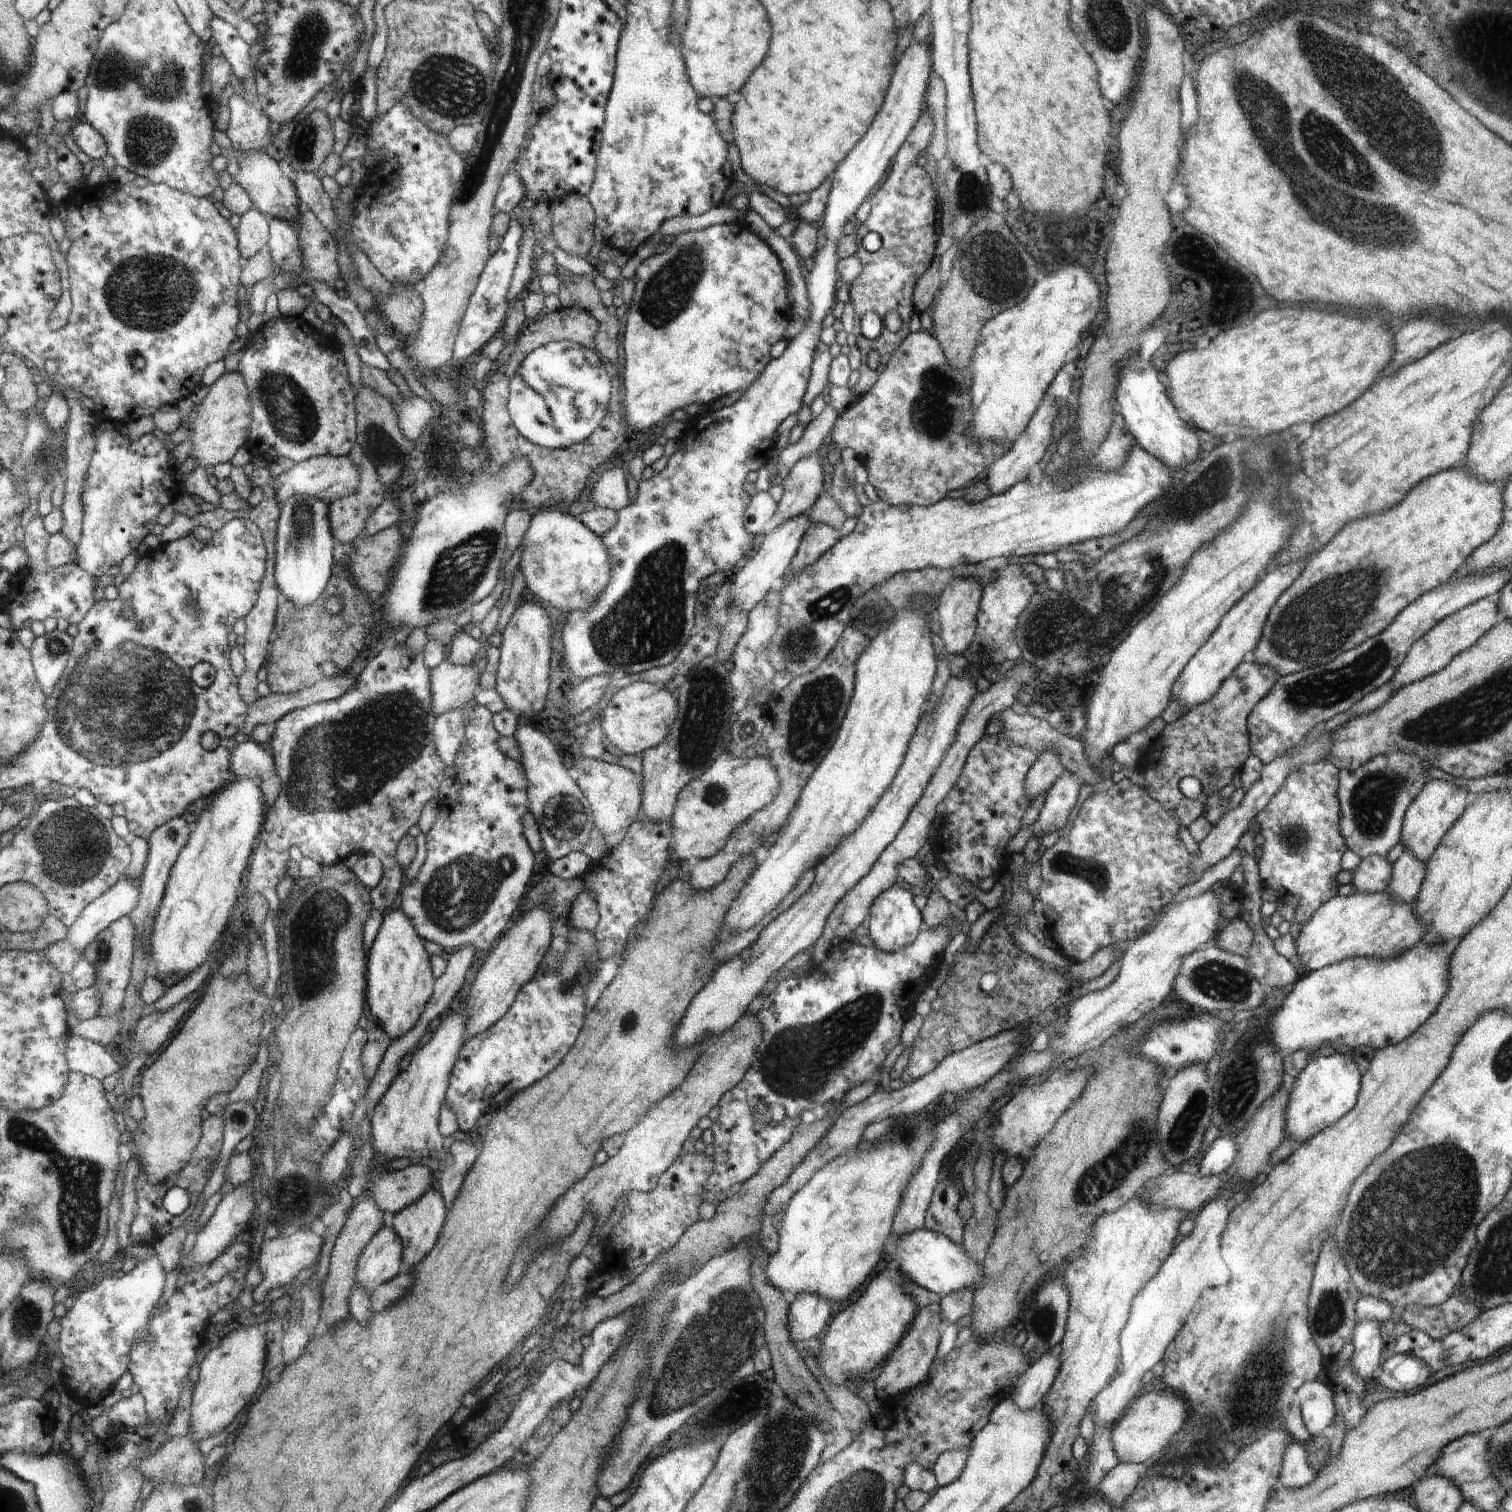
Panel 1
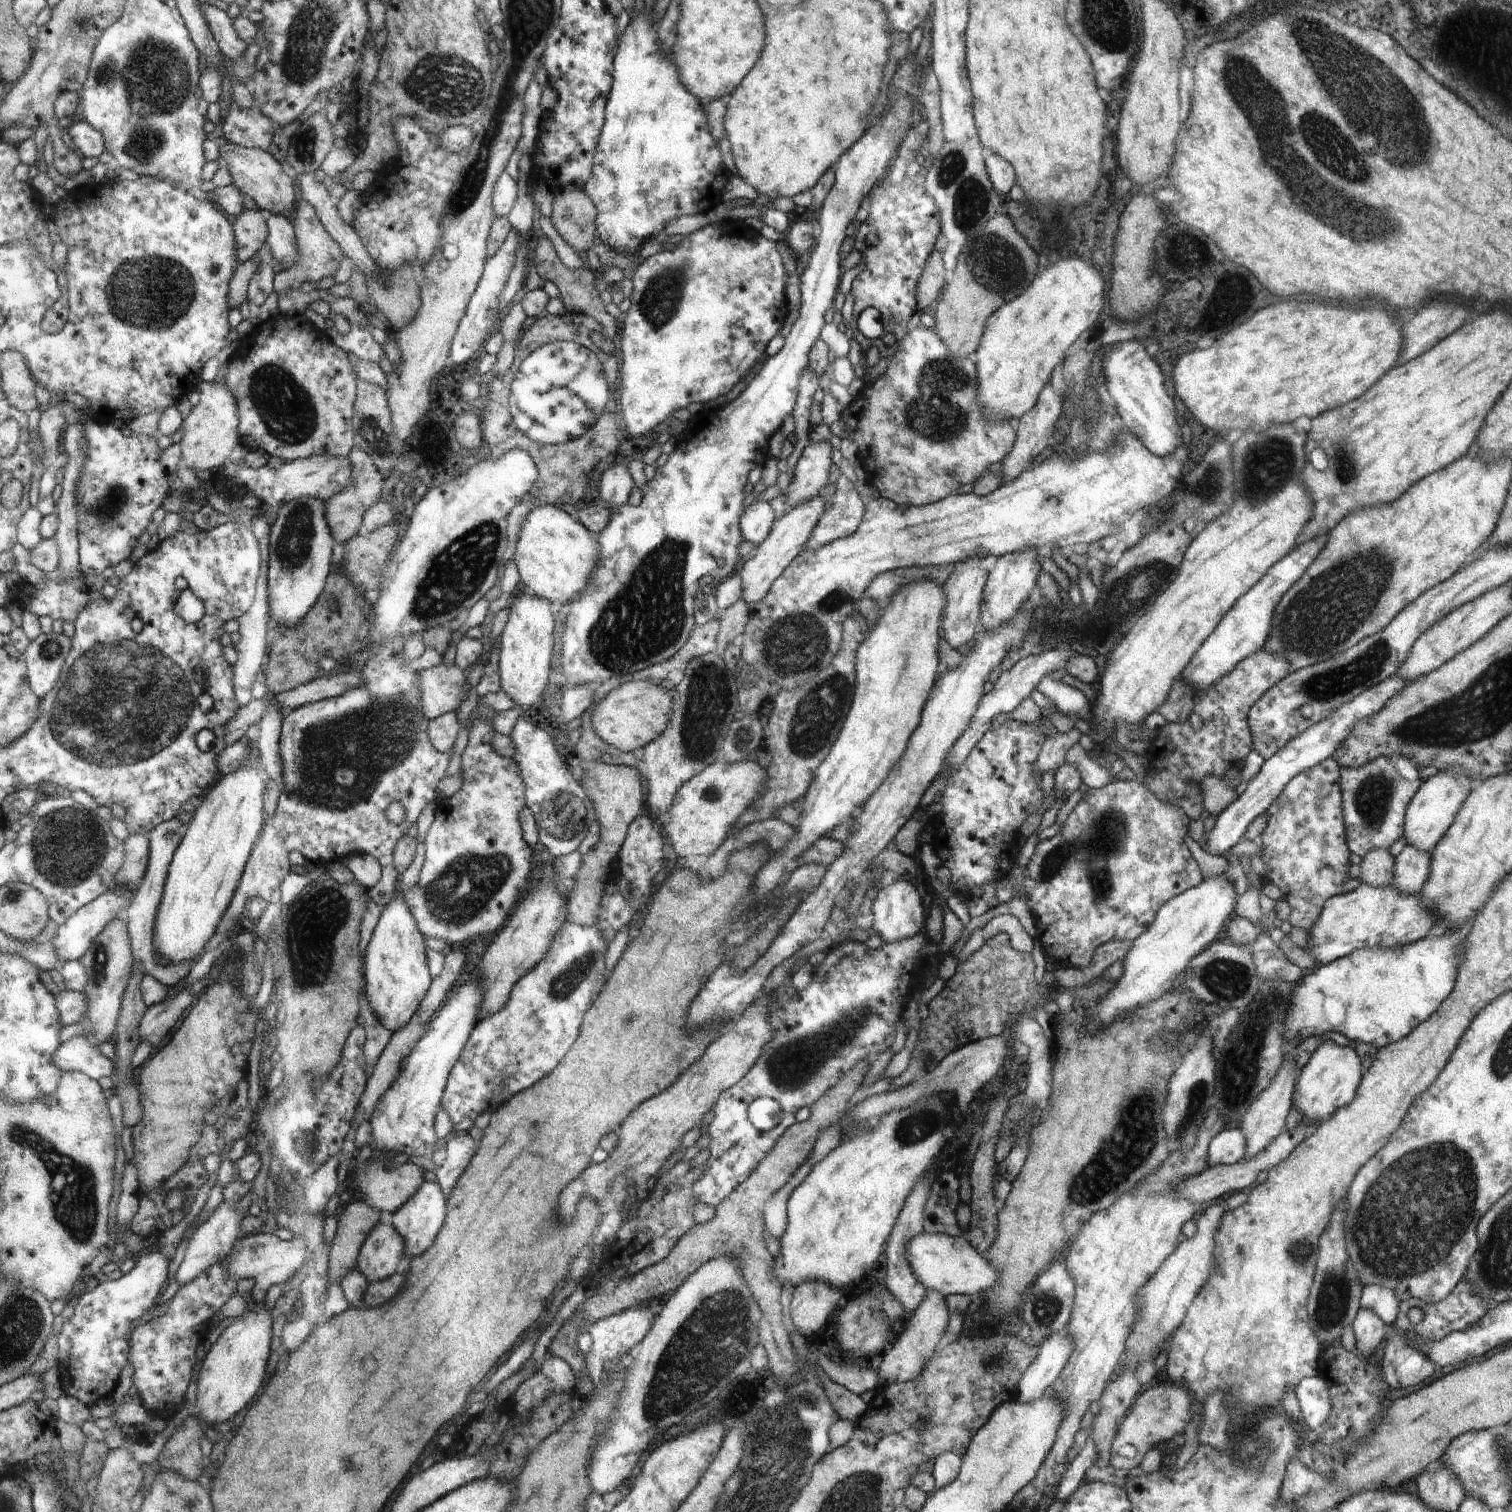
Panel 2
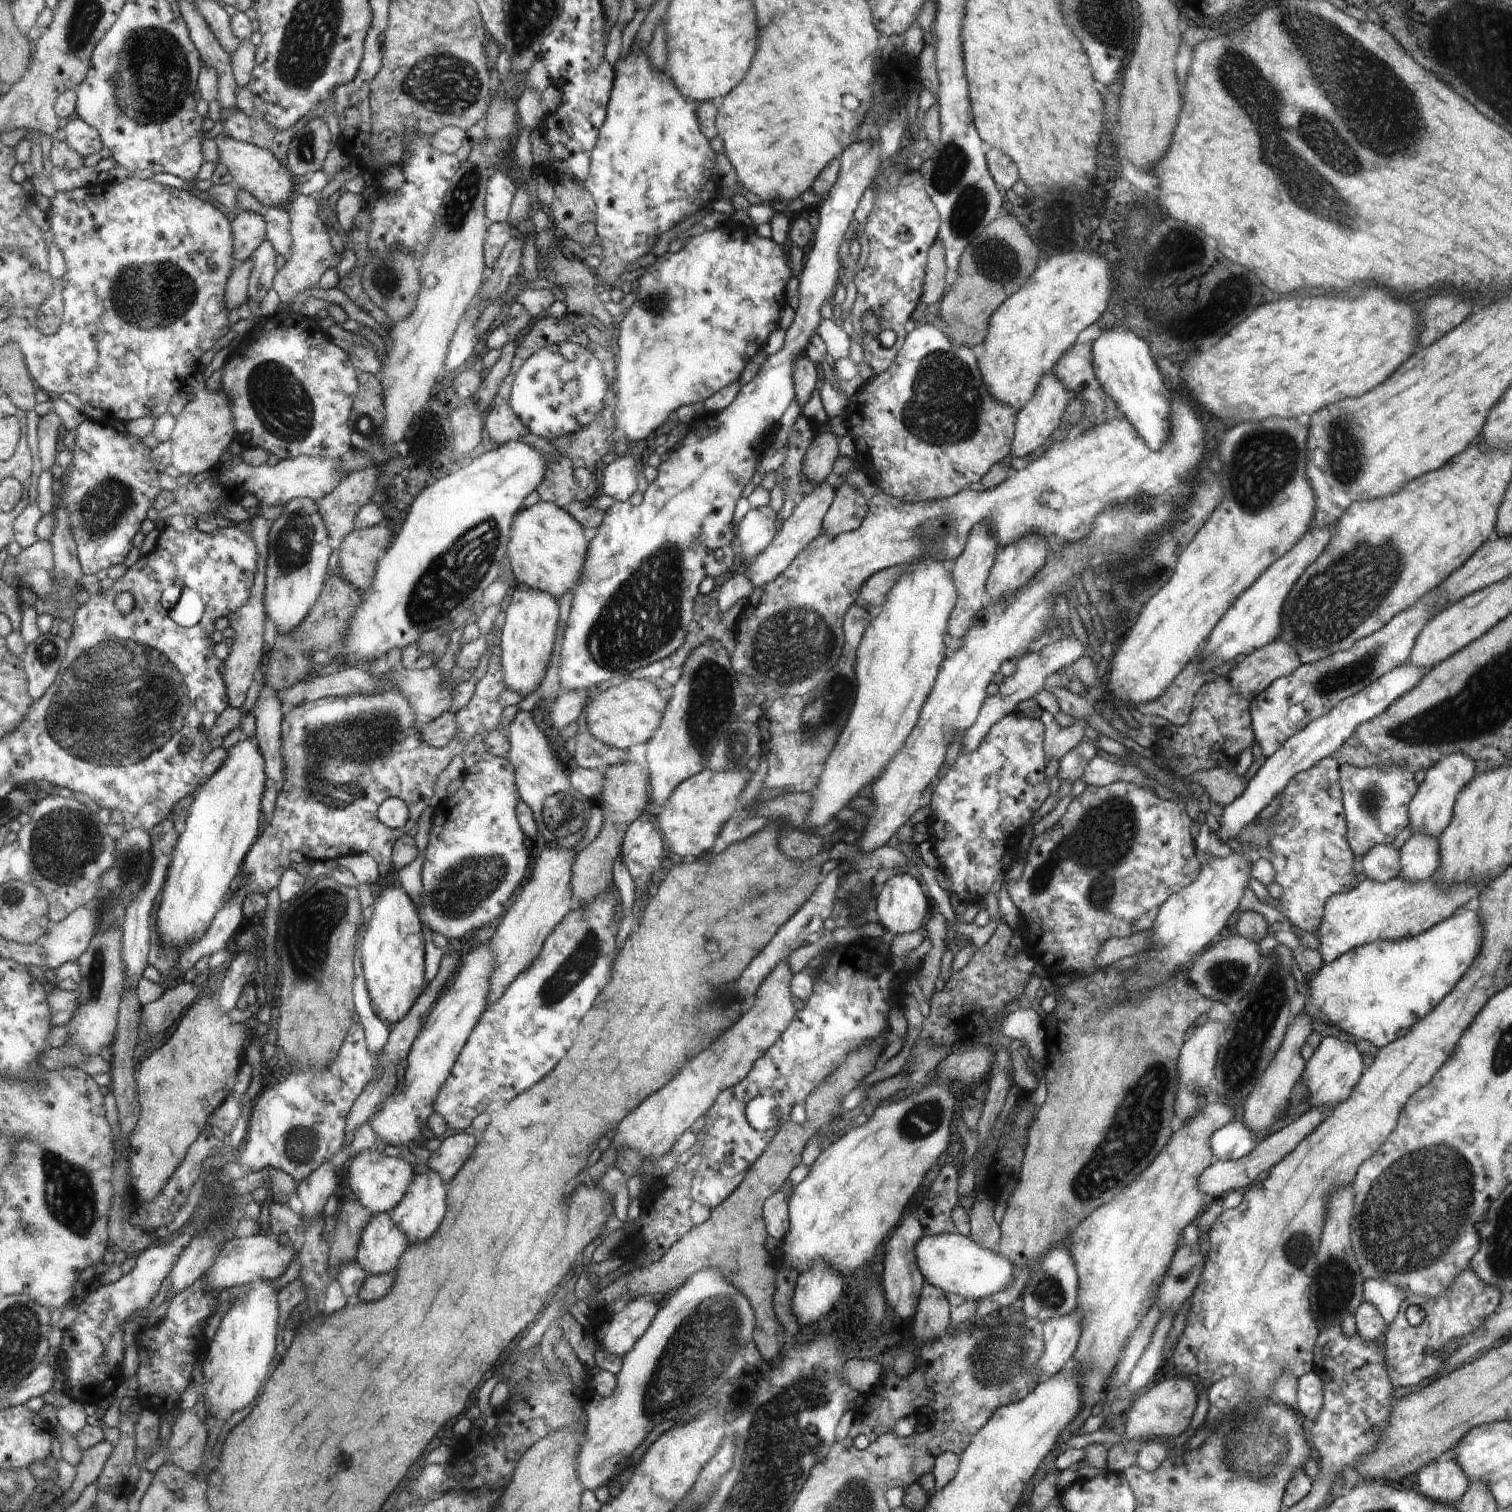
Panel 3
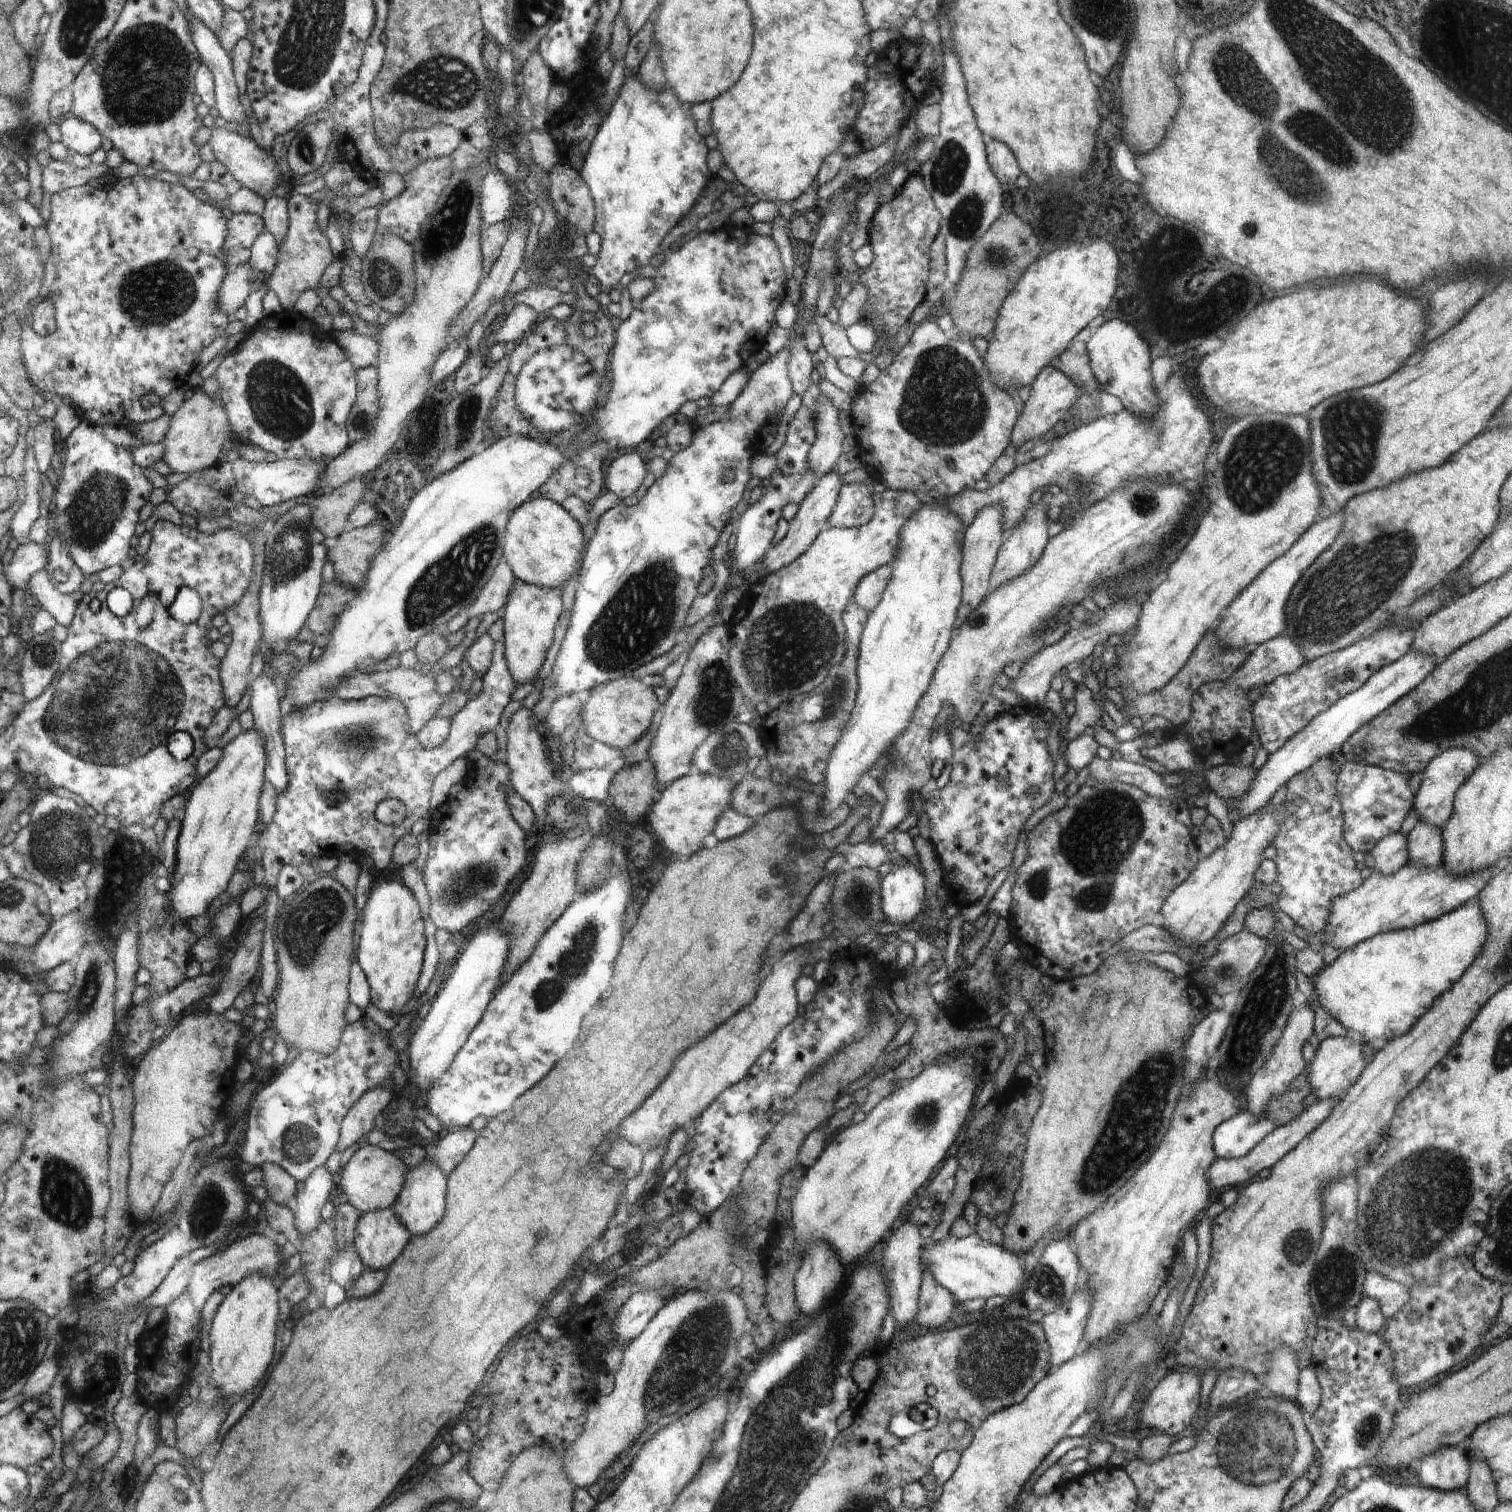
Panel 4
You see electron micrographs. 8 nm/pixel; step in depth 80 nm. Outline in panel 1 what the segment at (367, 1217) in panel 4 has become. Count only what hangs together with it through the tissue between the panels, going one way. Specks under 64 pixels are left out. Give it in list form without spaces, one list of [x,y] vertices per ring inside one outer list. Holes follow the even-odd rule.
[[[385,1227],[370,1238],[360,1254],[356,1279],[368,1293],[393,1281],[404,1270],[404,1244],[392,1227]]]

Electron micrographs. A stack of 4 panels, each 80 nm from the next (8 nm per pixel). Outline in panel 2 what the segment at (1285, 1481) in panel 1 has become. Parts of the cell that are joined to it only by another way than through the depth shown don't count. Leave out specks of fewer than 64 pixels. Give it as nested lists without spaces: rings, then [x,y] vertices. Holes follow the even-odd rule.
[[[1298,1456],[1291,1458],[1291,1460],[1288,1461],[1285,1477],[1279,1492],[1280,1500],[1286,1506],[1293,1504],[1297,1498],[1302,1498],[1302,1496],[1311,1491],[1311,1486],[1317,1474],[1299,1461]]]

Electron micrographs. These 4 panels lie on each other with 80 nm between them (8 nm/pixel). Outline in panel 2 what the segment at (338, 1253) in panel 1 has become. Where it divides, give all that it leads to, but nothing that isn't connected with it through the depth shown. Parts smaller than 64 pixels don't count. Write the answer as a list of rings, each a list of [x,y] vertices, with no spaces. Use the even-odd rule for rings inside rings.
[[[366,1200],[354,1201],[345,1208],[341,1208],[337,1215],[337,1231],[335,1239],[333,1240],[332,1250],[329,1255],[329,1265],[327,1273],[327,1288],[324,1294],[324,1313],[325,1318],[332,1318],[332,1316],[343,1313],[350,1307],[348,1301],[345,1299],[343,1290],[341,1289],[341,1282],[343,1278],[350,1272],[357,1268],[357,1258],[366,1240],[368,1233],[380,1222],[380,1212],[374,1207],[371,1207]]]

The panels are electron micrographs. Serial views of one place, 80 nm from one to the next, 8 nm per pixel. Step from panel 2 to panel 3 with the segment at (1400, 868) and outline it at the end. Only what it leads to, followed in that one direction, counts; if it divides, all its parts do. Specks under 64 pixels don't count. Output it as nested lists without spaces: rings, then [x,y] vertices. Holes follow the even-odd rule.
[[[1420,833],[1412,835],[1399,851],[1399,876],[1412,883],[1432,879],[1439,865],[1438,839],[1429,839]]]

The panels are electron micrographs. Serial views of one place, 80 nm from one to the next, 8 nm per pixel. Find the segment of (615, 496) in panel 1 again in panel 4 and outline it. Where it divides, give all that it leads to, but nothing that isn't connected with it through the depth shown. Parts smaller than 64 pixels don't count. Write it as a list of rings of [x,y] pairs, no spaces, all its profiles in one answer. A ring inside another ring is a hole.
[[[627,453],[614,459],[604,470],[605,491],[614,492],[621,500],[634,495],[648,471],[647,458]]]

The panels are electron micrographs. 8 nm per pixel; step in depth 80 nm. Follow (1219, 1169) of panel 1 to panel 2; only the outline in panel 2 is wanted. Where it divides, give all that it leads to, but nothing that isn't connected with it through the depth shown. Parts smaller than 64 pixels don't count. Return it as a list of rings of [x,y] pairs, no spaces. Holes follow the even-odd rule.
[[[1226,1128],[1209,1144],[1207,1166],[1233,1165],[1245,1158],[1246,1141],[1240,1128]]]

